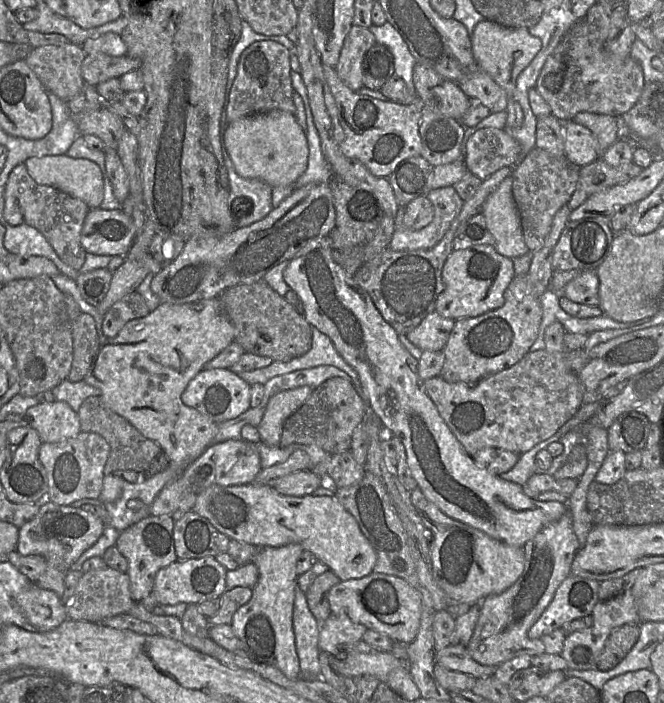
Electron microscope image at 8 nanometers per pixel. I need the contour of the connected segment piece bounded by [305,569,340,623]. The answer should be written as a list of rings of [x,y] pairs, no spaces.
[[[329,569],[319,575],[305,592],[308,607],[320,623],[332,615],[328,601],[328,592],[339,582],[338,576]]]

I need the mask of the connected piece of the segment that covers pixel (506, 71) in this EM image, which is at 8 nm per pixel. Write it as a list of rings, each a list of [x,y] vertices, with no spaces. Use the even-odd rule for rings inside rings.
[[[489,20],[479,22],[471,35],[471,50],[480,69],[485,71],[507,95],[506,127],[517,128],[523,124],[523,110],[515,98],[516,80],[532,62],[542,47],[542,41],[532,36],[526,28],[506,28]]]

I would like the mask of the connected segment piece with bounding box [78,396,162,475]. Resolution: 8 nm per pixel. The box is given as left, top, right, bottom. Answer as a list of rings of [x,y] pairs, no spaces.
[[[100,396],[86,398],[78,411],[81,432],[93,432],[101,435],[110,446],[110,454],[104,467],[104,474],[112,474],[116,470],[145,471],[153,458],[162,449],[158,443],[142,435],[125,418],[107,408]]]

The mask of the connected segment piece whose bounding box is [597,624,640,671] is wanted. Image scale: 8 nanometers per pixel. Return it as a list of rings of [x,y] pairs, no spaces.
[[[624,624],[612,630],[599,656],[597,669],[607,671],[617,666],[639,638],[639,625]]]

